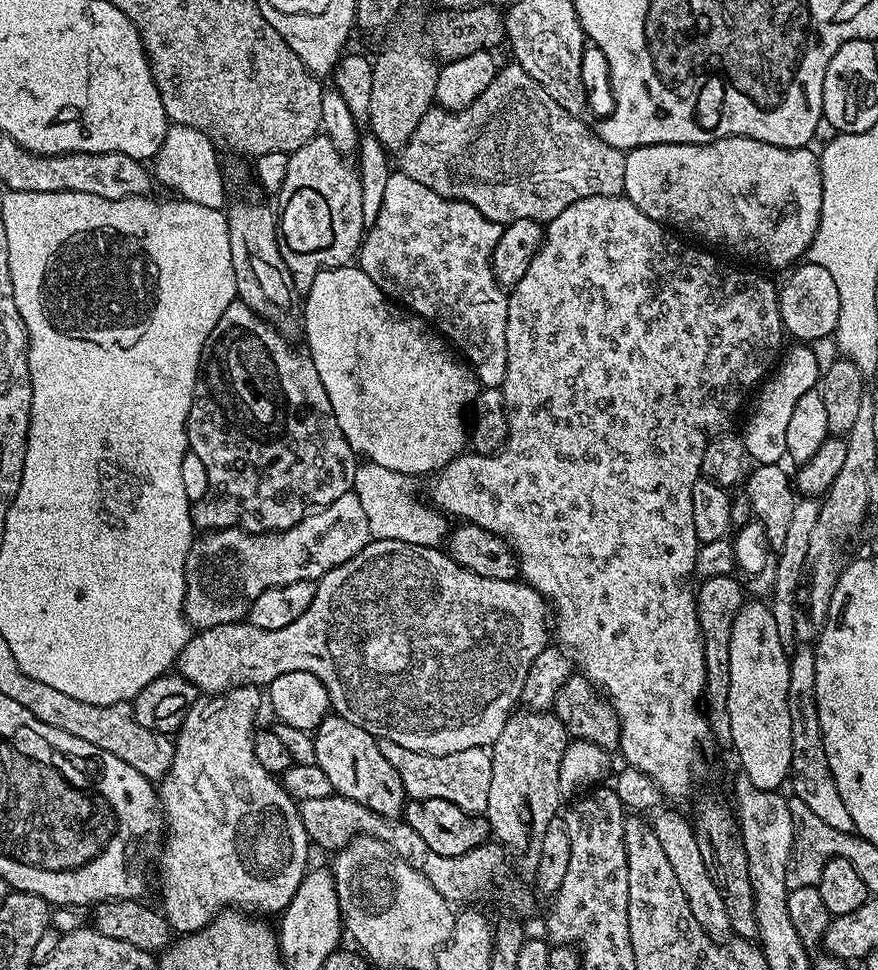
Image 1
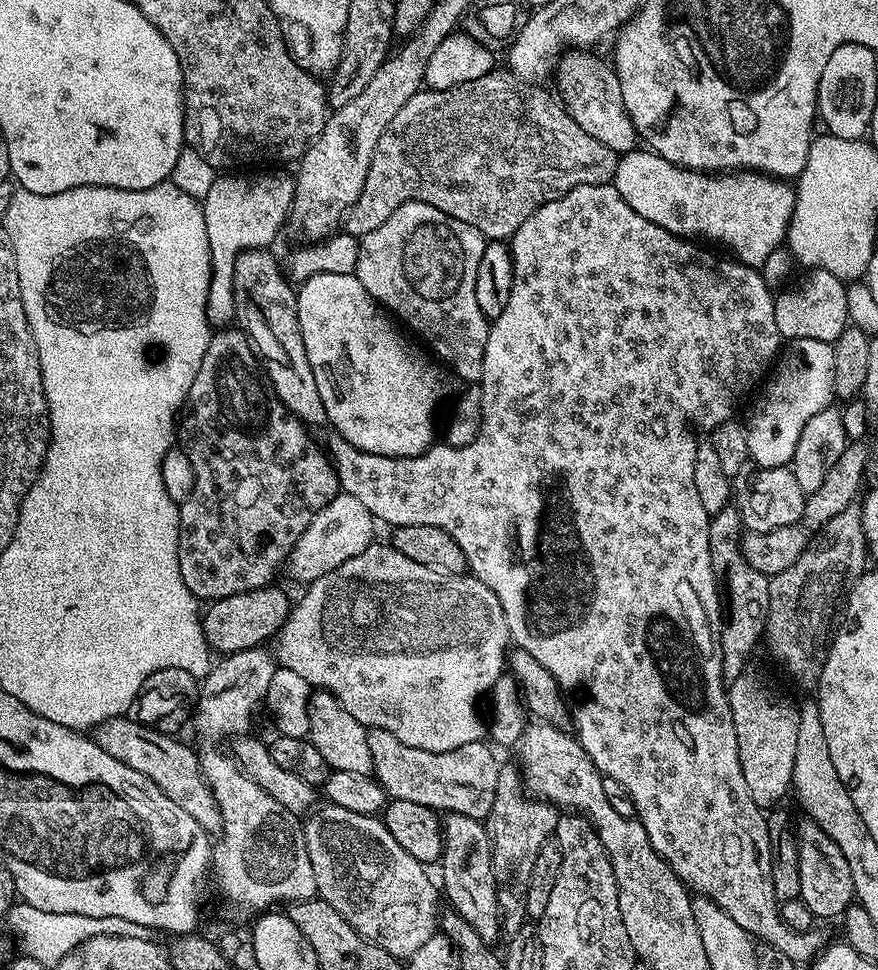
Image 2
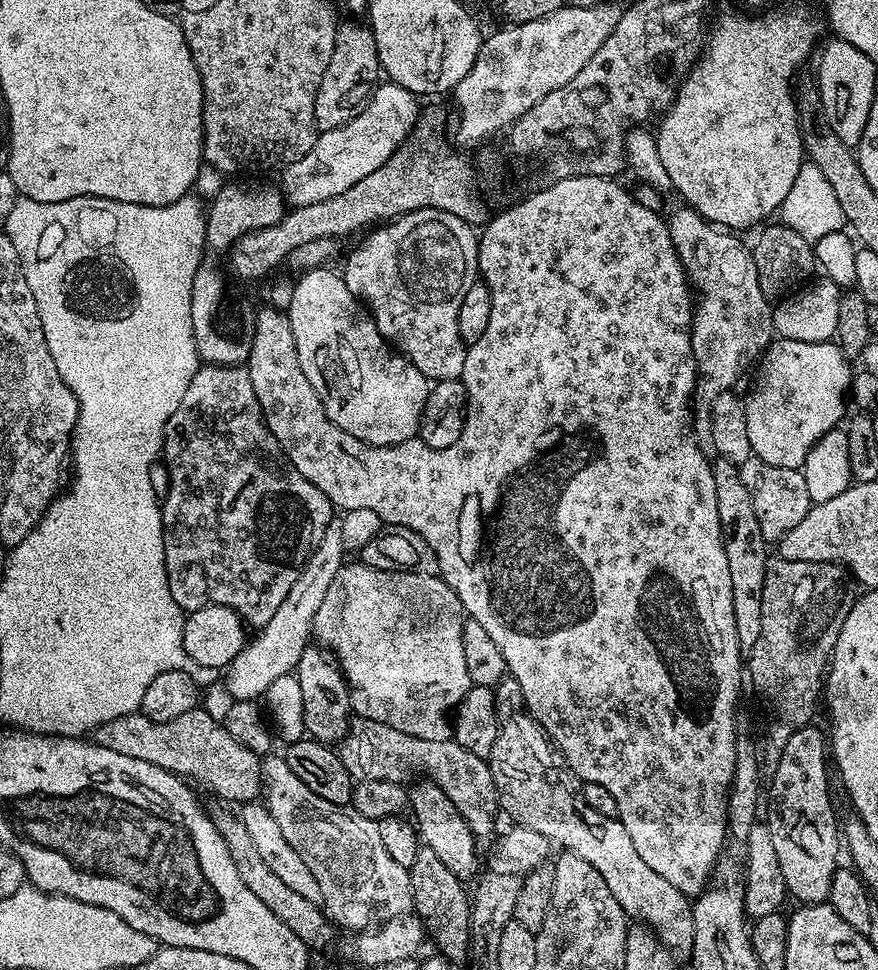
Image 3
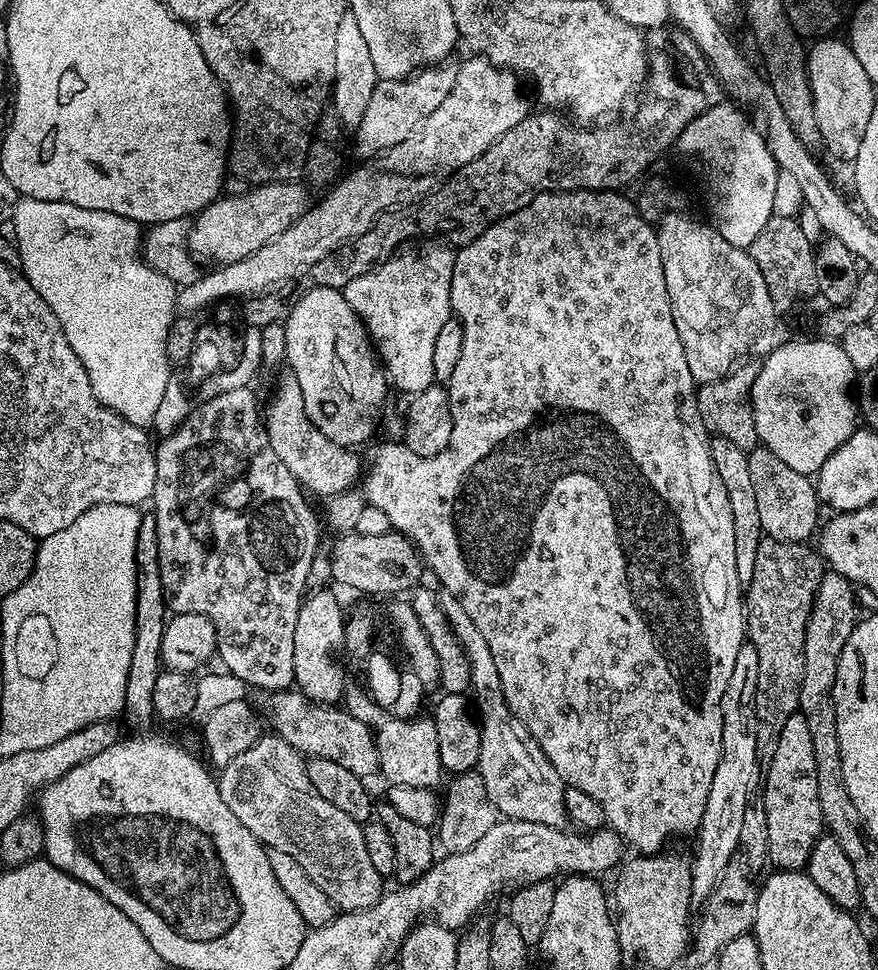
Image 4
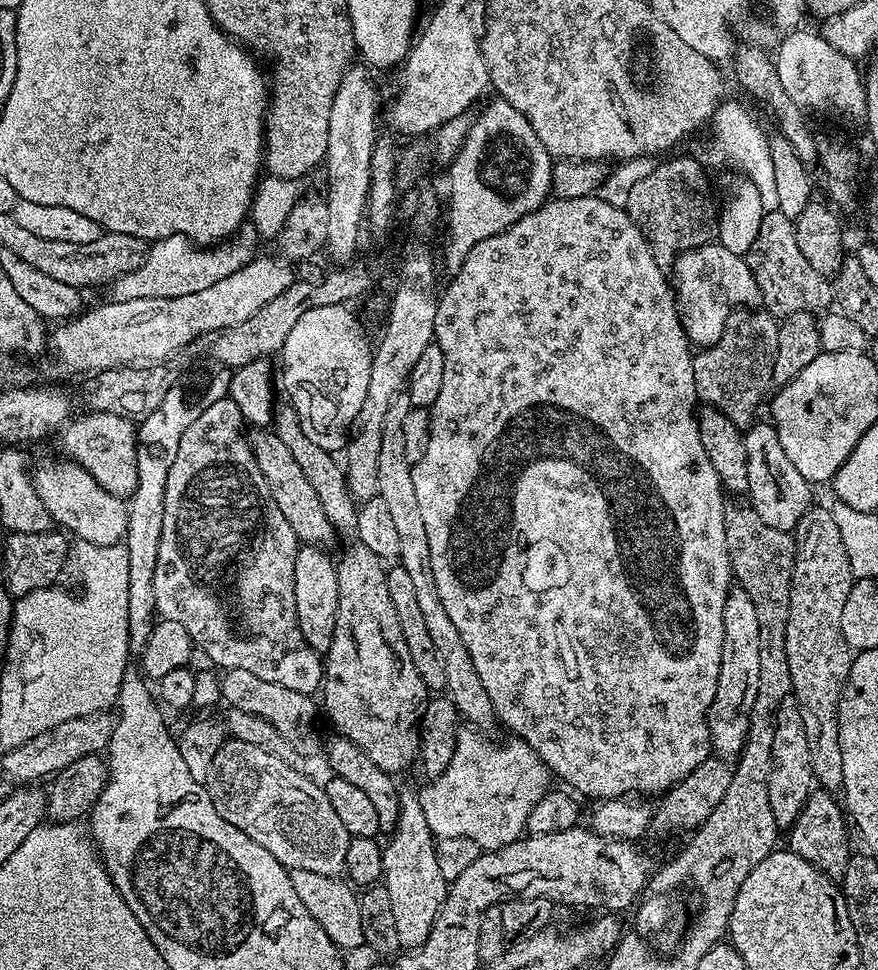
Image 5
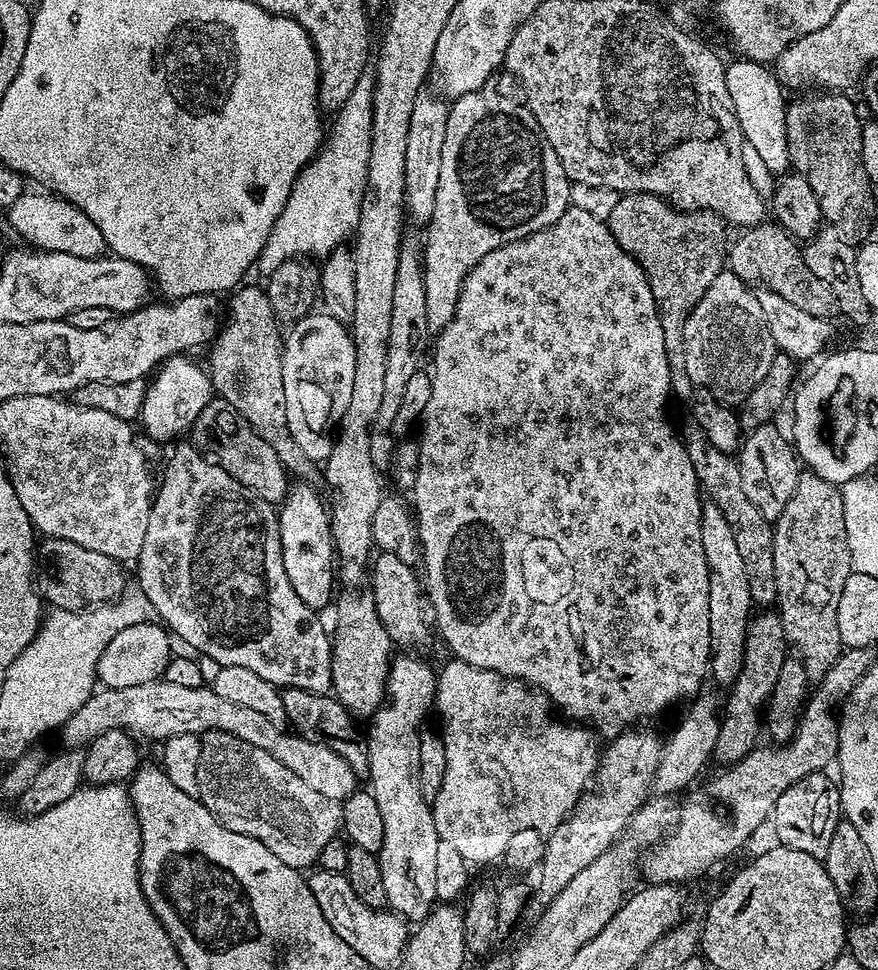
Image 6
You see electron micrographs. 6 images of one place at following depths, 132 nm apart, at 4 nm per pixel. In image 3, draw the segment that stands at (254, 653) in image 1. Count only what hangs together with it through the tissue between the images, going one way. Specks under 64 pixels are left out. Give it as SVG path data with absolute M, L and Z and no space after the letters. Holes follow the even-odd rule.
M348 562L338 570L338 578L330 582L330 590L326 590L326 598L322 598L318 614L314 614L312 636L321 649L331 653L344 673L352 693L352 711L357 717L386 722L386 726L394 726L394 730L414 738L442 742L452 739L454 713L473 685L470 670L466 670L465 619L464 606L456 591L439 574L378 570Z

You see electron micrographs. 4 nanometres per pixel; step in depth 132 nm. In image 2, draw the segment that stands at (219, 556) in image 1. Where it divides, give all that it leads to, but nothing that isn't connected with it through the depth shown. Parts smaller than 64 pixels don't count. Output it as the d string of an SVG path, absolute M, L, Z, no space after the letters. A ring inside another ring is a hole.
M340 492L325 508L318 510L310 526L306 526L302 538L298 538L288 556L286 572L294 579L301 580L301 585L304 586L322 578L322 574L330 574L330 570L342 566L342 562L362 554L362 550L372 545L372 524L374 525L374 517L370 510L366 510L366 506L358 502L358 498Z

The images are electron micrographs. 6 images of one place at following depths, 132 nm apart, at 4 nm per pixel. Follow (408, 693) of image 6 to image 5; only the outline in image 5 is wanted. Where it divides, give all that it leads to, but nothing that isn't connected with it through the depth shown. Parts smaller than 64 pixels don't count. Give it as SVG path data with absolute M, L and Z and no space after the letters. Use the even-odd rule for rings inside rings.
M401 791L400 802L396 828L390 833L392 841L383 845L382 882L386 890L390 890L390 903L394 909L394 923L398 929L401 949L415 950L426 942L438 918L440 907L448 893L449 881L444 880L438 870L437 837L432 835L430 825L426 822L419 795L415 791Z

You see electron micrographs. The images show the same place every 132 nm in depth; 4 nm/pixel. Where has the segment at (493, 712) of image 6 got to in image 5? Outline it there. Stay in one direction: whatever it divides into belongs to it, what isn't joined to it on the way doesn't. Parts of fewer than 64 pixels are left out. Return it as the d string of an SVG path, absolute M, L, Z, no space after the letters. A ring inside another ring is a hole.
M480 730L461 731L450 766L418 795L433 836L465 836L481 850L493 852L525 835L530 810L550 790L550 773L525 740L508 738L505 744L495 744L484 736Z

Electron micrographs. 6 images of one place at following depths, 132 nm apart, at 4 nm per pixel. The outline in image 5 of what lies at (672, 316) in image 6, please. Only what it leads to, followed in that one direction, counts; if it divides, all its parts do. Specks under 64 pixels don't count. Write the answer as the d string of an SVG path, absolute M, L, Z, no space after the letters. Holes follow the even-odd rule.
M675 156L661 159L642 182L631 187L626 207L661 266L675 265L680 253L713 243L718 232L718 204L712 201L712 184L703 166L692 156Z

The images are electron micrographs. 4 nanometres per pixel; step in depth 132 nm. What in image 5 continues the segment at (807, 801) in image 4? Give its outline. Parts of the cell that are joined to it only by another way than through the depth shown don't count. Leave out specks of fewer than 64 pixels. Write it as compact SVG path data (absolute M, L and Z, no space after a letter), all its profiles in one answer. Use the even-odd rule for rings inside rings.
M789 698L782 702L776 712L774 726L774 754L770 766L770 810L774 814L774 822L782 830L792 827L792 823L802 814L802 806L806 806L806 798L814 790L814 777L810 766L810 749L806 746L806 730L802 722L800 707L795 699Z

